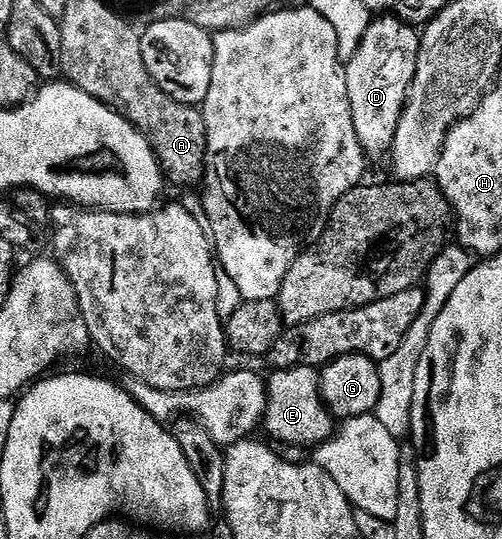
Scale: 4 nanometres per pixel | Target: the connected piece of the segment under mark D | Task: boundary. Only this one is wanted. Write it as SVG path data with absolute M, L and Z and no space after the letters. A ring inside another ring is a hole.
M379 17L365 33L357 53L346 60L353 129L357 129L364 156L379 159L383 155L384 158L391 150L407 94L417 73L420 38L420 32L412 24L394 17Z

